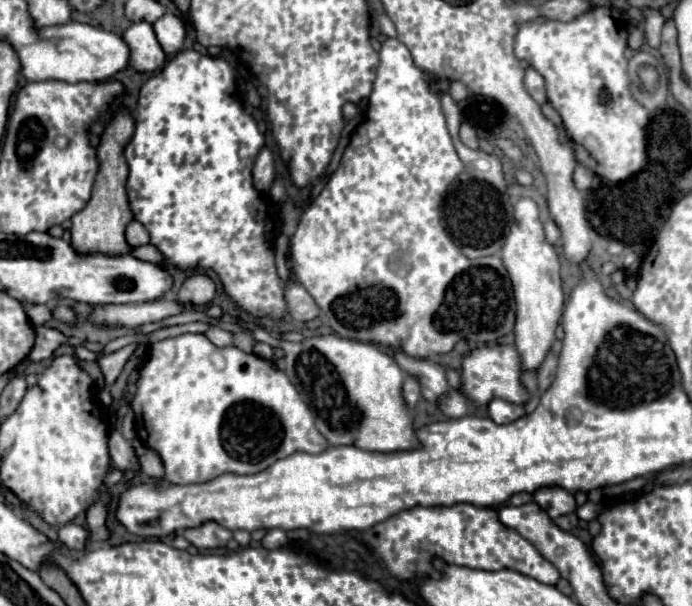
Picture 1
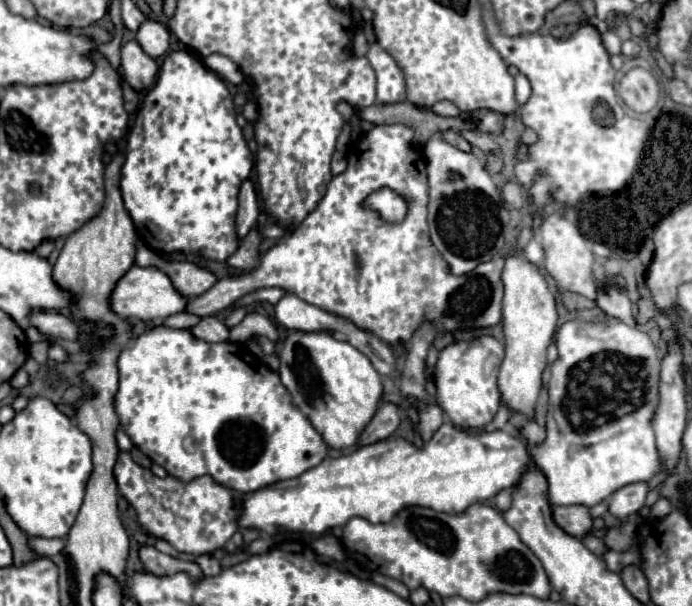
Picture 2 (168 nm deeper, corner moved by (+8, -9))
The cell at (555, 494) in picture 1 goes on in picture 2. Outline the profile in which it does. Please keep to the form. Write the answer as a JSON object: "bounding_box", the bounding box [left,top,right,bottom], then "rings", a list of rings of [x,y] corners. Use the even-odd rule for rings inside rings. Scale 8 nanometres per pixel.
{"bounding_box":[553,506,593,536],"rings":[[[553,506],[553,520],[571,536],[585,536],[593,524],[587,506]]]}

